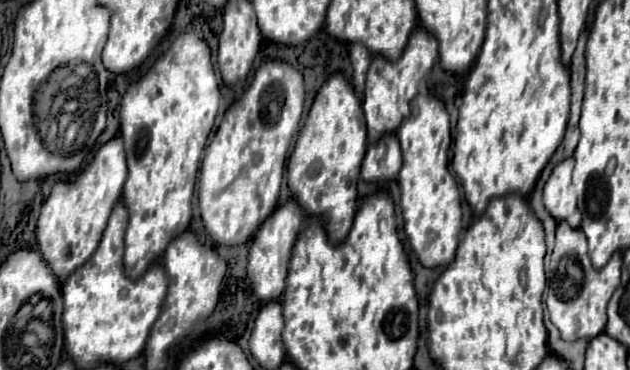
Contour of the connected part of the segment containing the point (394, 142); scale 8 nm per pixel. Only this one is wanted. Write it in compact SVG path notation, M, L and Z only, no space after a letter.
M382 134L380 140L368 144L366 156L362 160L360 176L368 182L390 180L396 178L400 166L402 166L402 154L396 134Z

